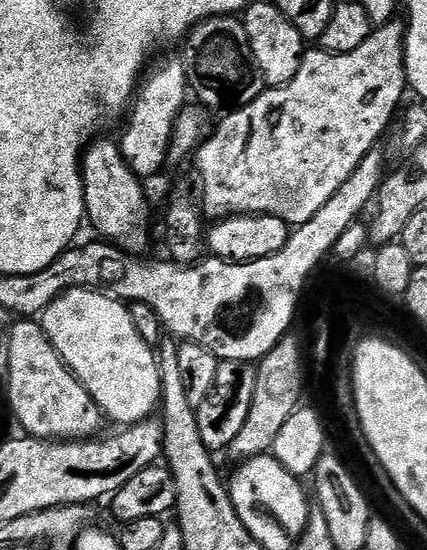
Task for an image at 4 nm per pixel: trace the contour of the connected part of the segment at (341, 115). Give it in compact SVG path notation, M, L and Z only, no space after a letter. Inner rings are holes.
M394 20L388 22L386 26L376 27L373 35L367 40L363 40L363 44L359 44L359 48L355 48L355 52L329 54L320 48L306 49L305 55L303 55L299 64L299 72L295 72L295 80L291 80L285 86L266 89L265 93L260 94L254 102L226 113L229 115L218 126L216 123L212 127L211 135L195 151L197 170L201 173L199 198L203 203L203 214L206 219L220 220L239 214L270 214L272 218L288 222L290 227L305 226L307 220L311 220L315 216L315 212L319 212L319 208L323 208L323 204L327 204L327 200L331 200L331 196L335 196L335 192L339 192L339 188L343 188L347 176L351 176L351 172L355 172L355 168L359 168L363 156L370 154L378 145L377 141L380 140L381 133L385 129L387 129L386 131L390 129L391 123L402 105L401 97L407 94L407 83L405 81L405 26L402 23L399 24L399 22Z

